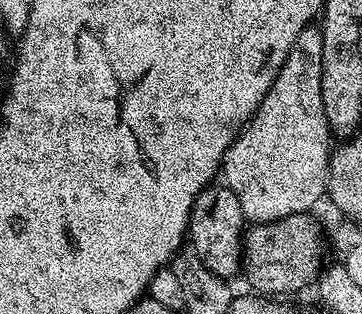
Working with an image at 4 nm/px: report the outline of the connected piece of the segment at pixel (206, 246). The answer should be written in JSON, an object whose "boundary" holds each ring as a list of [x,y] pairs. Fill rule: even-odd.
{"boundary":[[[222,182],[208,184],[201,194],[197,194],[191,211],[189,244],[195,255],[203,259],[213,274],[224,278],[234,277],[234,272],[238,273],[241,268],[244,235],[245,217],[241,202],[237,202],[237,194],[233,194],[233,190]]]}

